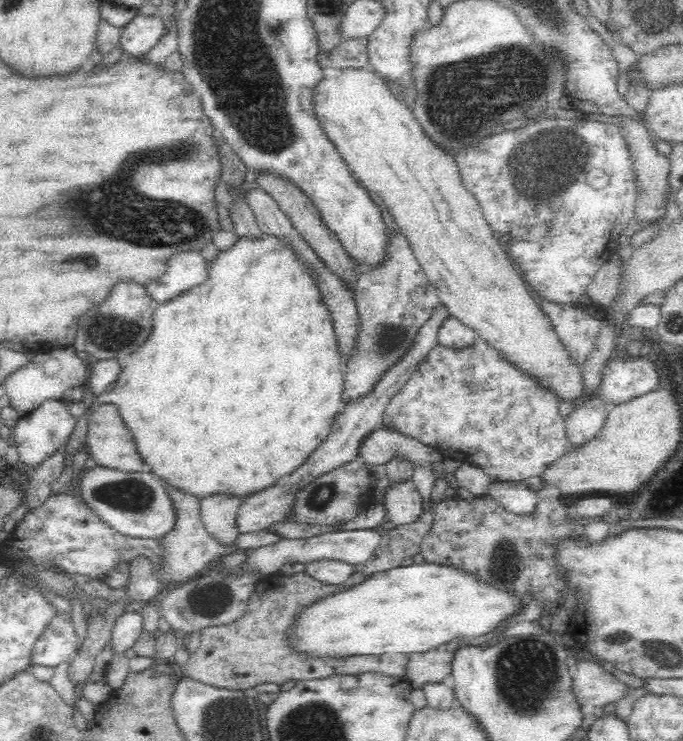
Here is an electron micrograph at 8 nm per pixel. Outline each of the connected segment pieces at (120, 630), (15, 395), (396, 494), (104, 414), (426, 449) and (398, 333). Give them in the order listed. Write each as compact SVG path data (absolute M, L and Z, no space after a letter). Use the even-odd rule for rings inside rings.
M128 610L114 625L111 634L108 645L112 646L114 656L124 655L127 650L132 649L141 632L143 632L142 613Z
M73 345L68 347L58 347L51 351L38 352L35 361L27 364L21 371L15 372L8 381L5 382L5 386L2 393L8 395L11 401L11 405L17 410L19 417L25 413L38 408L45 400L48 399L60 399L63 397L63 393L71 388L85 387L84 380L86 381L90 375L90 365L87 361L78 357L78 350Z
M413 481L391 485L385 494L385 507L389 521L397 526L416 524L426 513L420 491Z
M102 403L93 406L87 414L86 428L86 448L99 467L125 473L138 472L142 469L143 462L137 451L132 433L125 425L116 405Z
M378 428L365 440L359 458L369 467L402 459L410 462L414 468L432 471L432 468L446 457L436 446L430 446L395 430Z
M401 228L386 233L386 246L383 247L382 258L378 258L378 262L370 265L366 272L355 277L352 285L354 287L355 316L358 317L358 320L356 320L354 330L354 342L351 343L346 360L343 361L344 380L341 399L344 406L349 402L368 396L376 389L381 378L386 376L389 370L405 357L405 354L415 343L419 330L430 318L434 308L437 308L441 303L440 294L426 276L405 231Z

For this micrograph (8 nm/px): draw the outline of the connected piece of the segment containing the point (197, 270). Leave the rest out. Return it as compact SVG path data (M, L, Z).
M200 252L182 253L169 260L169 270L145 287L159 304L180 298L209 280L208 262Z

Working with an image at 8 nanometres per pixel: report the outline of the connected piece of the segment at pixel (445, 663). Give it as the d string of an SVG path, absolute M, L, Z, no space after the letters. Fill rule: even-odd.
M460 639L438 646L426 653L412 653L407 664L405 679L413 688L442 683L446 676L453 674L453 660L462 649L473 645L473 641Z

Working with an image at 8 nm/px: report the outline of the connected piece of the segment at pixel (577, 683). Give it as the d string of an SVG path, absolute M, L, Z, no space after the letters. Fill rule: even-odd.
M593 657L586 660L578 658L573 673L574 692L581 706L588 704L602 708L608 704L616 704L630 692L628 684L620 681L610 671L604 670Z

